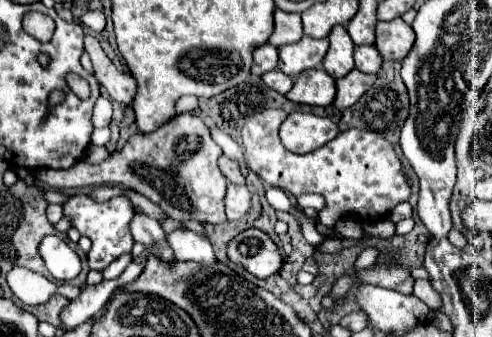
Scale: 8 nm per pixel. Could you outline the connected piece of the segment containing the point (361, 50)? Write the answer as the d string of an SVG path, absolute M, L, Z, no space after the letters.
M356 46L354 60L356 60L356 70L366 74L376 74L382 66L382 56L376 50L376 46Z

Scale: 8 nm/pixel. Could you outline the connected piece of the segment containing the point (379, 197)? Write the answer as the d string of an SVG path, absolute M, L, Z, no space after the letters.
M270 108L270 110L262 110L246 120L246 124L242 128L244 160L246 160L248 168L252 172L256 172L264 182L268 182L270 186L282 188L284 192L288 192L292 196L300 196L300 194L324 196L326 208L318 216L322 224L334 224L336 220L340 220L346 214L356 214L362 220L366 220L370 214L372 214L372 218L384 218L396 204L406 202L410 198L410 184L402 172L400 158L396 156L392 144L388 140L384 140L380 134L376 134L372 130L350 128L346 132L340 132L334 140L330 140L328 144L324 144L322 148L318 148L314 152L294 154L294 152L288 152L278 138L280 120L284 120L284 118L286 118L284 110Z

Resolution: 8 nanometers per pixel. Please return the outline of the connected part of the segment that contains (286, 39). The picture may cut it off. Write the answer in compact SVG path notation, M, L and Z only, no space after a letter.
M282 10L274 12L274 32L270 36L270 44L280 48L284 44L294 44L304 36L300 14L288 14Z

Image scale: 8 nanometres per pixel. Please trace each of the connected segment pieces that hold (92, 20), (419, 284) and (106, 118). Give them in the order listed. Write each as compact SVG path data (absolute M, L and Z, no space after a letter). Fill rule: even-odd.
M98 10L98 12L86 12L86 16L80 18L80 22L84 26L90 26L92 30L102 30L106 26L106 20L104 20L104 12Z
M416 280L414 294L420 300L424 300L426 306L430 306L430 310L440 310L442 308L442 298L438 296L438 292L432 288L432 284L428 280Z
M100 96L94 106L92 124L94 124L94 128L104 128L104 126L110 126L110 120L112 120L112 104L110 104L110 100Z

